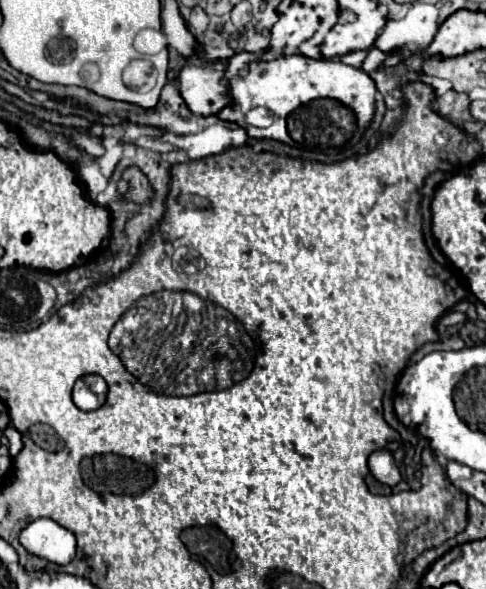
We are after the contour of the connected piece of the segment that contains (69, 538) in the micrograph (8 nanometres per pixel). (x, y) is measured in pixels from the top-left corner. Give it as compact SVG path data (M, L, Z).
M40 518L28 524L20 532L19 542L28 552L60 566L68 564L76 554L74 534L50 518Z

